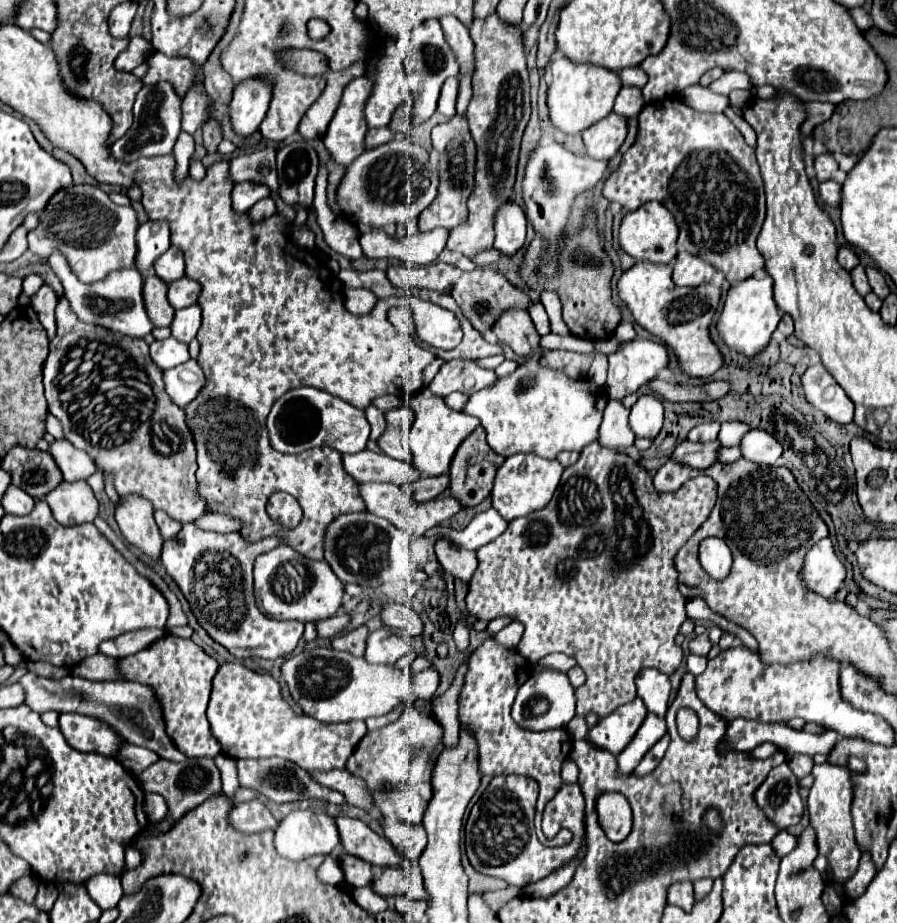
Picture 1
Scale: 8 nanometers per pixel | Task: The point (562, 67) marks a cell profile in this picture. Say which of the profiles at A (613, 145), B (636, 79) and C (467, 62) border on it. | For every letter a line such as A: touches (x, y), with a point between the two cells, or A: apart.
A: touches (599, 120)
B: touches (620, 78)
C: apart

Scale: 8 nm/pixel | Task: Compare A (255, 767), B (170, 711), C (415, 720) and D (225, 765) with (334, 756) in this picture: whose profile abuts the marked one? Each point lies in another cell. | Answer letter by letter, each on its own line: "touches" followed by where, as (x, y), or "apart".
A: touches (277, 756)
B: touches (206, 711)
C: touches (355, 748)
D: touches (227, 755)

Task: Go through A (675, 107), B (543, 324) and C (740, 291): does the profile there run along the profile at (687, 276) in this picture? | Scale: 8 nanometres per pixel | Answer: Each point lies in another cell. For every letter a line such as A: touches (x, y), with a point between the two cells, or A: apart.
A: touches (701, 258)
B: apart
C: apart

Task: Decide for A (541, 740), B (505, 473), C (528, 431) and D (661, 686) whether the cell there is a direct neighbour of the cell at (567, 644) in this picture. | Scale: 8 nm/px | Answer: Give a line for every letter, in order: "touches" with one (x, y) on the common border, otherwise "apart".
A: touches (524, 657)
B: touches (546, 504)
C: touches (587, 444)
D: touches (644, 668)

